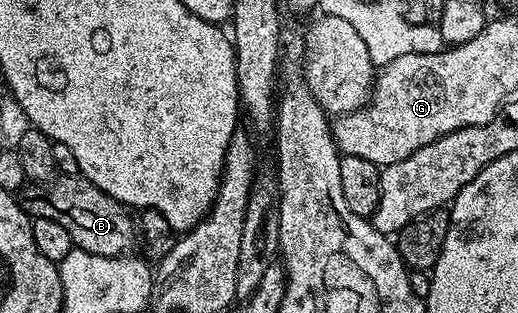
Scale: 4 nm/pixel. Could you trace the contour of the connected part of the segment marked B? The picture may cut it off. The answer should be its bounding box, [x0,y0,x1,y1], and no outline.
[21,174,137,257]

